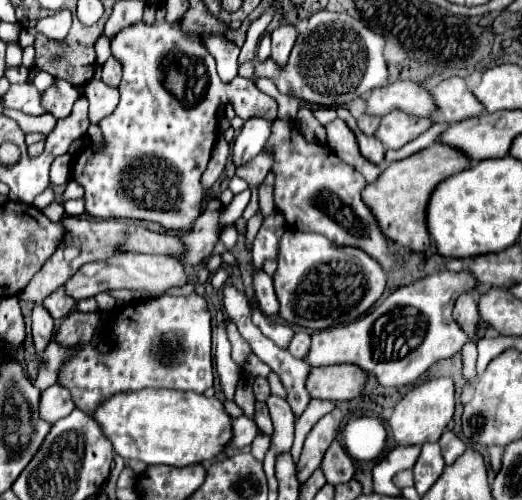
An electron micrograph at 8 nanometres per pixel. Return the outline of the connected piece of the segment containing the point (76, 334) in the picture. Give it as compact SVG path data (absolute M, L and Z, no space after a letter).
M73 310L69 316L65 316L55 332L55 342L59 346L71 346L79 340L93 340L97 326L101 322L99 312L79 312Z

